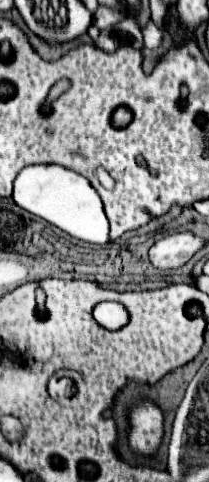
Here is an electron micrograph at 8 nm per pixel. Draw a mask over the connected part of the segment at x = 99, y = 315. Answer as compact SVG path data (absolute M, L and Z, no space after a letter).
M100 302L94 308L94 318L98 320L98 324L102 324L108 330L118 330L128 322L124 306L118 306L116 302Z

